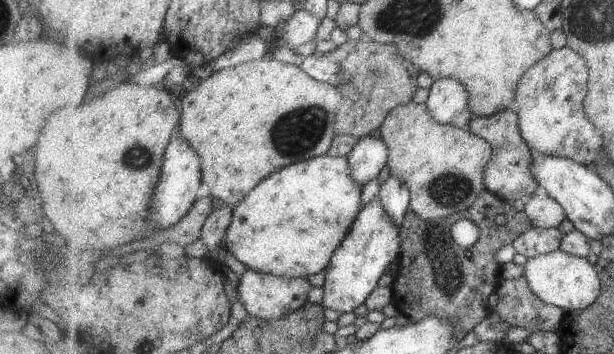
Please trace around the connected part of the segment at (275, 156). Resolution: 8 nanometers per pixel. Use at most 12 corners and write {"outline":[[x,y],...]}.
{"outline":[[269,57],[179,102],[210,195],[238,206],[325,155],[338,87]]}

